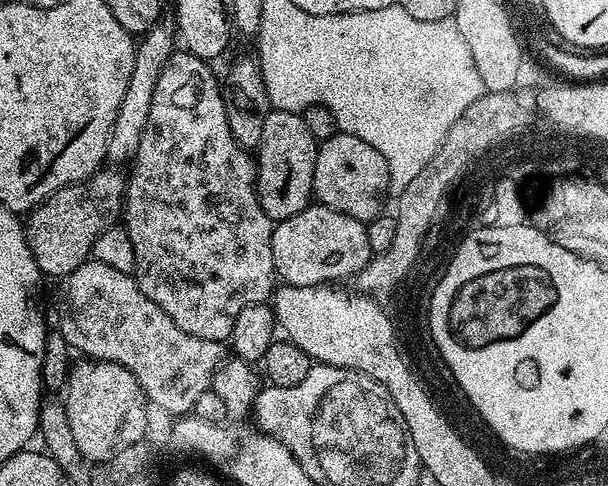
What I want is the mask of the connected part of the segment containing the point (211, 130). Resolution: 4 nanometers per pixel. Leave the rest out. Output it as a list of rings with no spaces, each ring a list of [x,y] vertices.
[[[174,52],[163,64],[159,72],[159,78],[155,84],[155,94],[151,96],[151,116],[147,116],[147,128],[143,132],[143,141],[139,144],[139,152],[131,163],[133,175],[123,190],[123,225],[131,236],[131,248],[135,248],[135,268],[132,275],[136,278],[139,288],[183,332],[191,332],[191,336],[199,336],[203,340],[215,340],[225,342],[231,336],[235,328],[235,316],[247,308],[247,304],[265,302],[275,289],[275,271],[273,269],[273,257],[271,256],[271,236],[275,225],[273,219],[263,212],[263,208],[257,199],[257,163],[254,155],[237,142],[228,127],[227,112],[225,110],[224,93],[219,78],[213,75],[213,70],[208,61],[196,58],[188,52]]]

